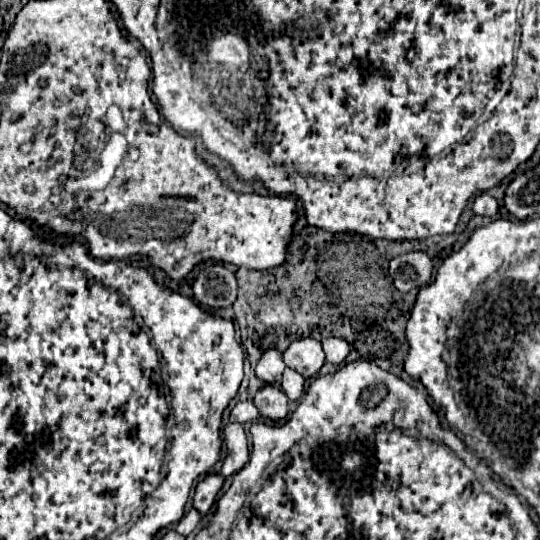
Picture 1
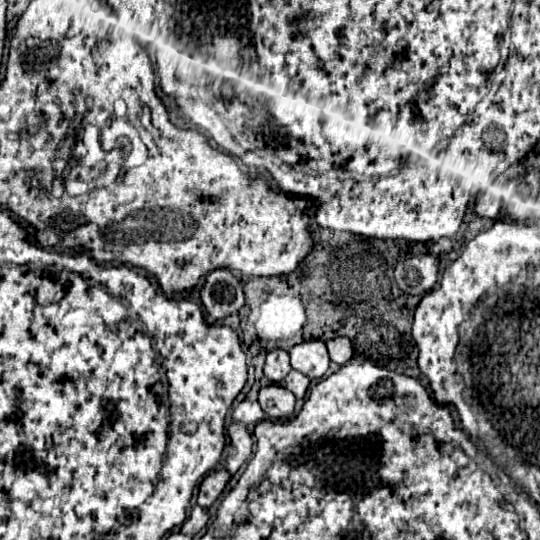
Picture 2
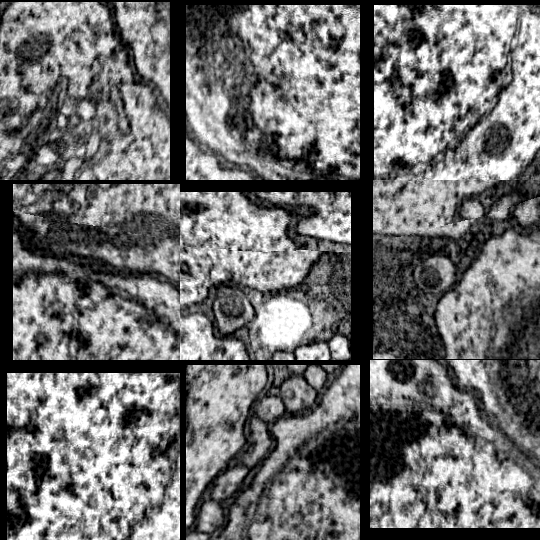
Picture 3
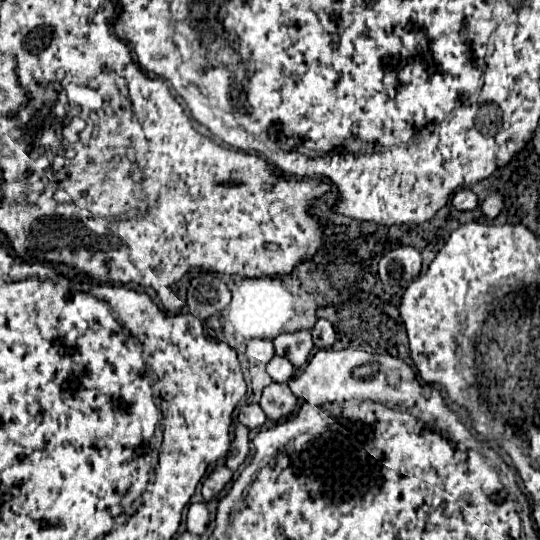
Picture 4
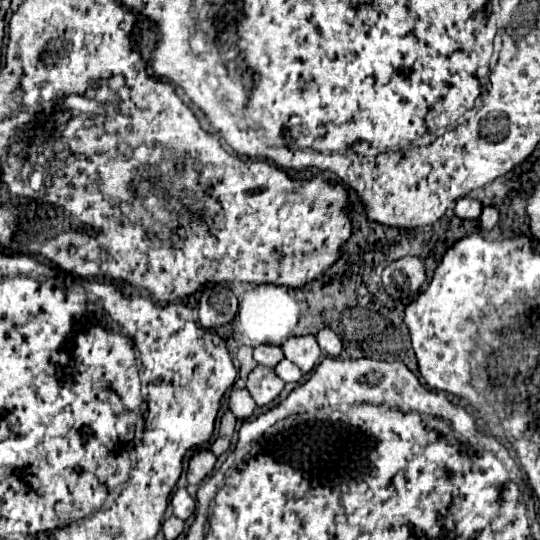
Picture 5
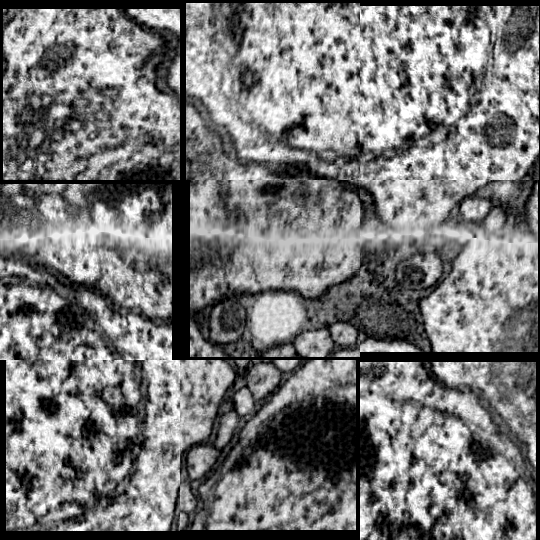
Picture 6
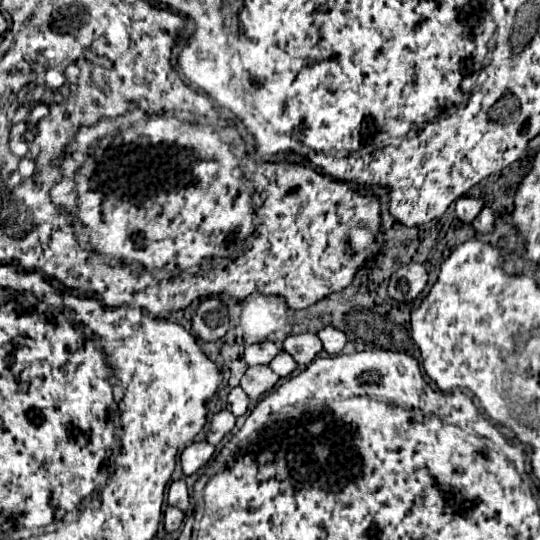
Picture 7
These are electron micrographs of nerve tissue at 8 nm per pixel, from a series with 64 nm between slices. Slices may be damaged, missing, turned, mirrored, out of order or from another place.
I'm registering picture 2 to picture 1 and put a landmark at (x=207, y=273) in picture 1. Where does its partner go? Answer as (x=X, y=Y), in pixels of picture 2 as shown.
(x=213, y=275)

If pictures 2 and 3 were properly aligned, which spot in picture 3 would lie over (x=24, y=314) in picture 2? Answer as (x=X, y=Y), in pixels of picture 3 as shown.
(x=46, y=318)

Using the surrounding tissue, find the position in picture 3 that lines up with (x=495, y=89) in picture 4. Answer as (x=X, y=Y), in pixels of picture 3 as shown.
(x=507, y=101)

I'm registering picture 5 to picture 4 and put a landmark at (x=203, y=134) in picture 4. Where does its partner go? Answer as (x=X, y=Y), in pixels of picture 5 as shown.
(x=214, y=145)

